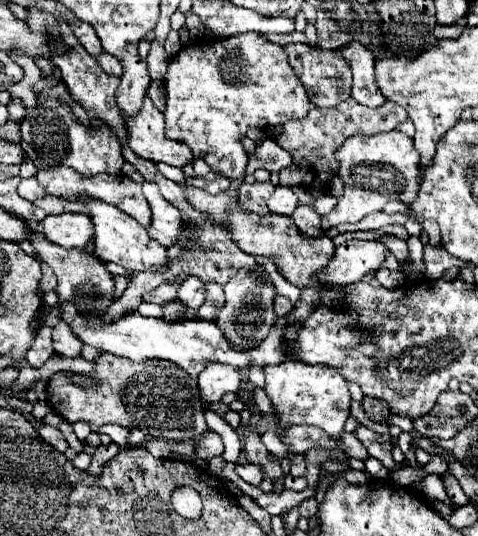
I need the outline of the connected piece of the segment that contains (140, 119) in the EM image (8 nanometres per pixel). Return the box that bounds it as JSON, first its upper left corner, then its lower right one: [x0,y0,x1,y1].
[122,96,192,168]

